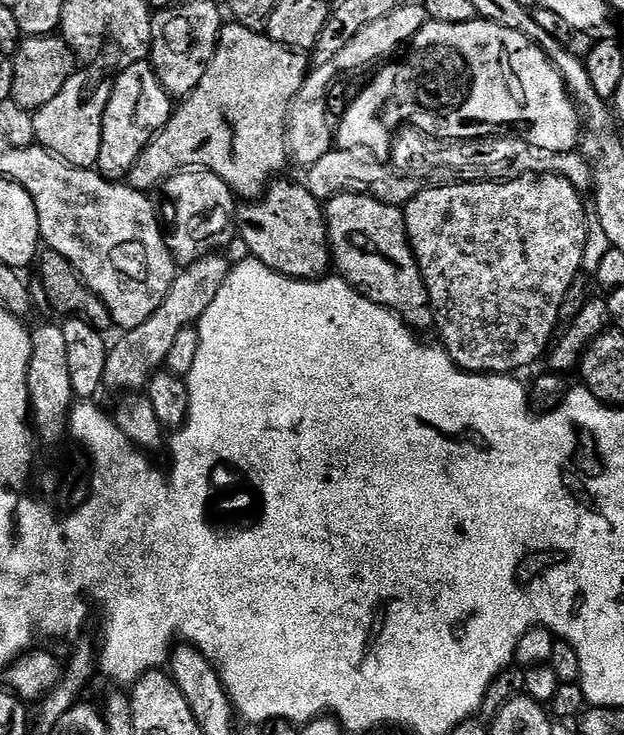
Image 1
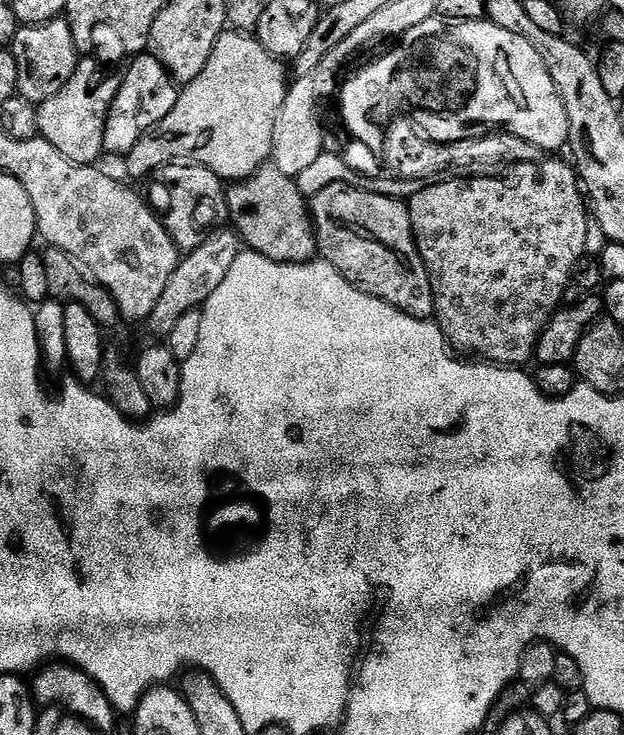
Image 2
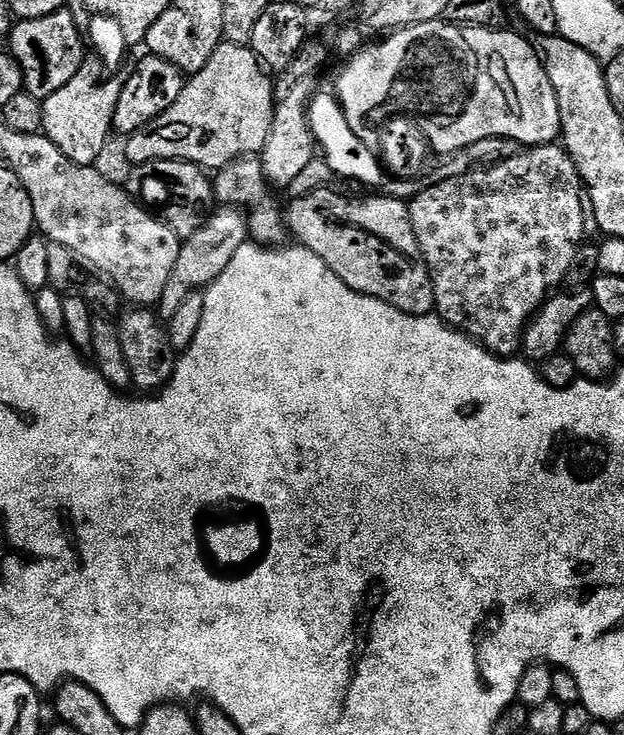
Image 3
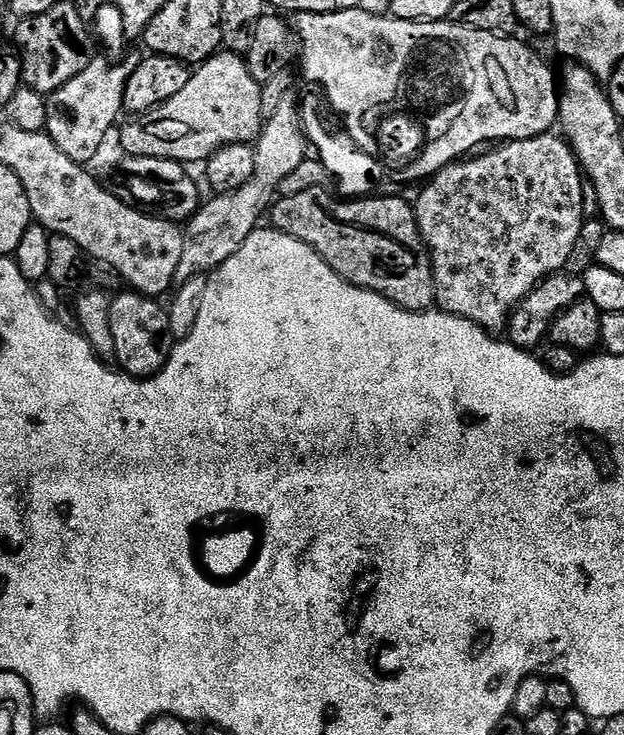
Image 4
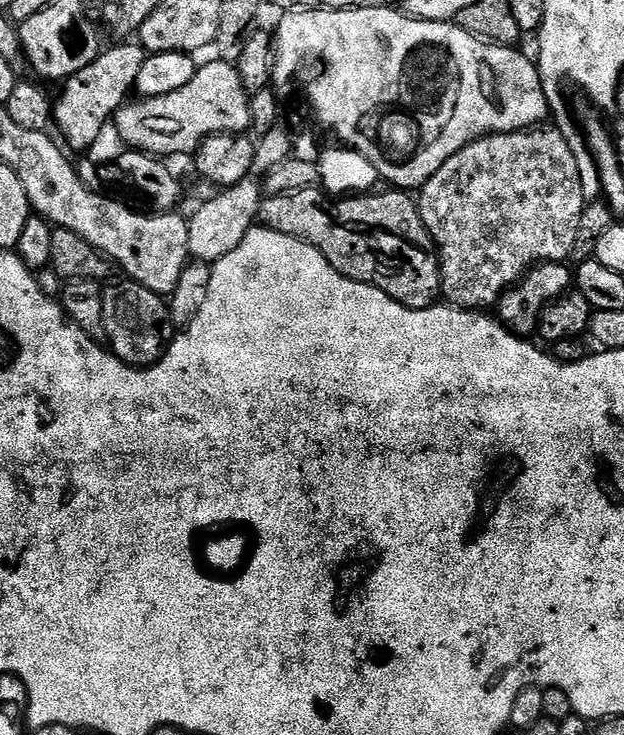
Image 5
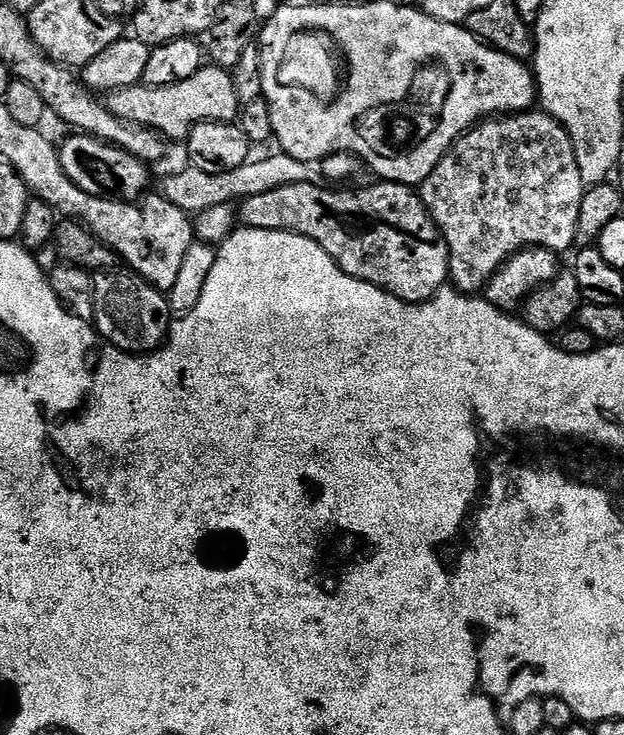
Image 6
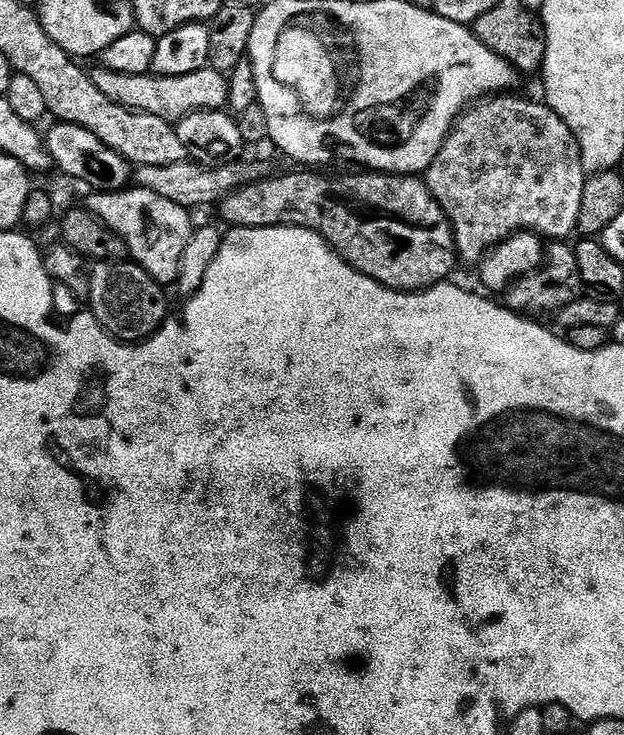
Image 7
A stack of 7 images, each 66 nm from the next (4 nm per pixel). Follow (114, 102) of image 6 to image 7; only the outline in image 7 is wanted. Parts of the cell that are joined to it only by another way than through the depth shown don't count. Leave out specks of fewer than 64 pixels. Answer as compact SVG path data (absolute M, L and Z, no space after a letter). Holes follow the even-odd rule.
M96 66L96 69L91 69L90 75L94 86L98 86L98 90L102 90L110 102L129 108L131 112L154 114L154 118L169 122L178 122L191 112L218 112L228 103L227 75L214 71L210 66L181 76L118 74L103 66Z

